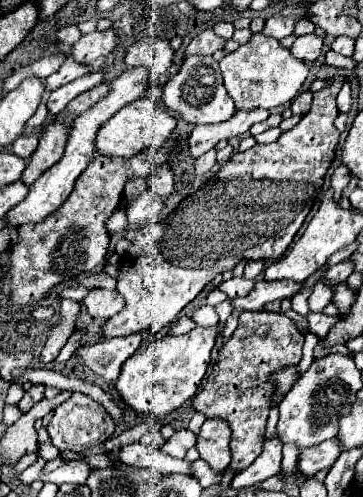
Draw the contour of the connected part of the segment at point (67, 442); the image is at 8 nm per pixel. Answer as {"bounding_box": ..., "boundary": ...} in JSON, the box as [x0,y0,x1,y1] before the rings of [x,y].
{"bounding_box":[46,392,114,452],"boundary":[[[74,392],[66,402],[56,406],[54,418],[50,420],[50,424],[46,428],[48,428],[48,434],[56,448],[86,452],[86,450],[102,444],[104,440],[108,440],[114,434],[114,420],[100,402],[92,400],[88,394]]]}

